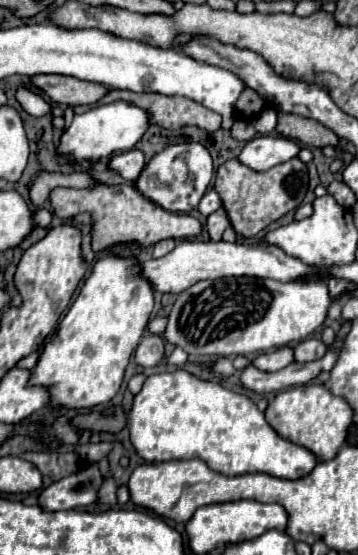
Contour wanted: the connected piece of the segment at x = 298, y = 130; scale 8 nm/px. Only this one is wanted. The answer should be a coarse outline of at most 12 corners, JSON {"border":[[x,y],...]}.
{"border":[[285,113],[275,131],[303,145],[337,145],[339,137],[319,121]]}

